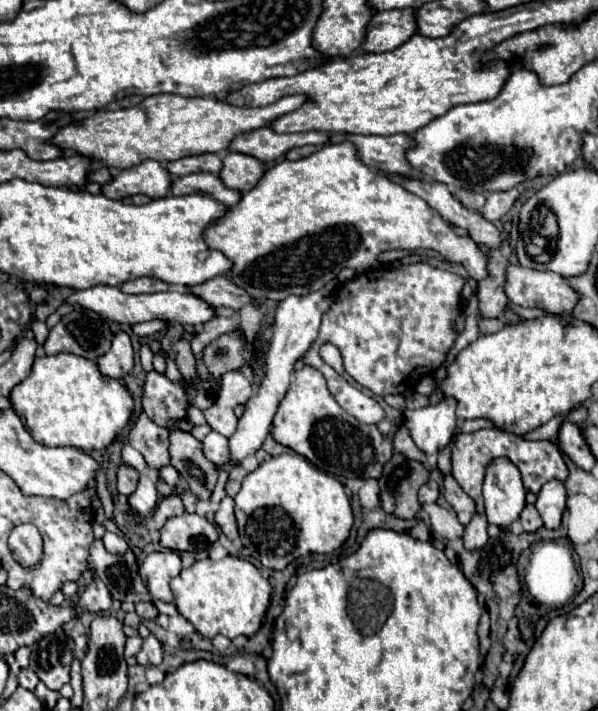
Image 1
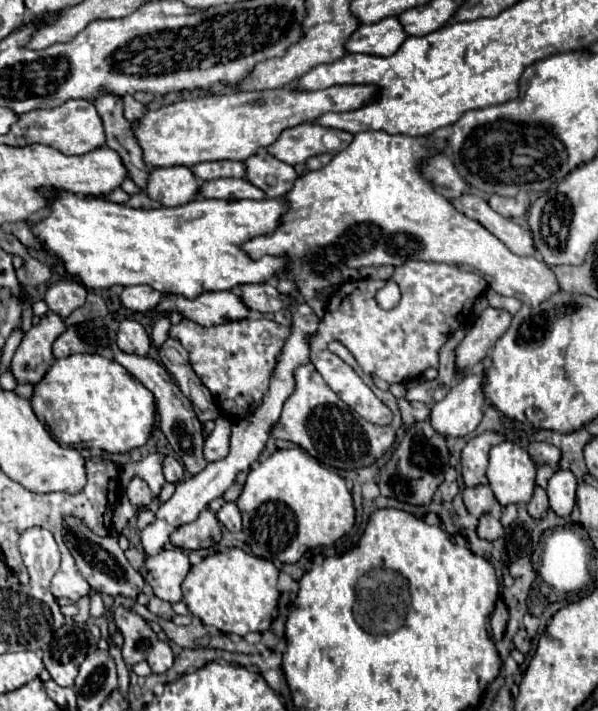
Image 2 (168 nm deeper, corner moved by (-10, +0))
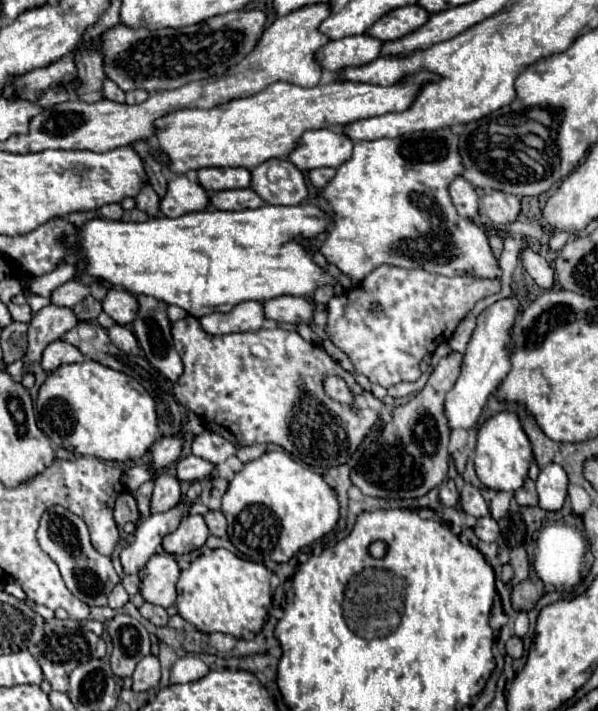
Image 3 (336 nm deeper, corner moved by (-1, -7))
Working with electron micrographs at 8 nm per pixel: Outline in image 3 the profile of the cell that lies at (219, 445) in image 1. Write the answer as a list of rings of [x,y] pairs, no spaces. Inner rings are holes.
[[[188,455],[188,457],[184,457],[184,459],[178,461],[178,465],[176,465],[176,477],[180,481],[198,481],[198,479],[210,477],[212,469],[214,469],[212,463],[200,459],[200,457]]]

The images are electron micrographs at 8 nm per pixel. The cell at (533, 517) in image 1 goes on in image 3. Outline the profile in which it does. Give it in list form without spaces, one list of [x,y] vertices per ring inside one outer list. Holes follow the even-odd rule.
[[[526,477],[524,485],[514,493],[516,501],[520,505],[526,505],[526,507],[534,507],[538,503],[538,493],[536,493],[536,487],[534,487],[534,481],[530,477]]]

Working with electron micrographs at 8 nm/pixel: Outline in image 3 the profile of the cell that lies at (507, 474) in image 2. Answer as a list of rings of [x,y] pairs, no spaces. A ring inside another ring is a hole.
[[[500,411],[500,413],[488,417],[478,427],[474,465],[476,465],[476,475],[480,477],[480,481],[486,487],[504,489],[504,491],[520,489],[524,479],[526,479],[526,475],[528,475],[530,461],[532,461],[530,439],[524,433],[520,417],[514,411]]]

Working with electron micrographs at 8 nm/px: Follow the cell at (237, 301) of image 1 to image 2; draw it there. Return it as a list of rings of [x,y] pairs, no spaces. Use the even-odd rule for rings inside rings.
[[[241,284],[237,288],[243,304],[249,308],[249,310],[257,310],[257,312],[277,312],[281,308],[289,308],[291,306],[291,298],[289,296],[283,296],[277,292],[275,284]]]

